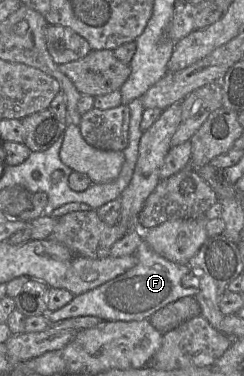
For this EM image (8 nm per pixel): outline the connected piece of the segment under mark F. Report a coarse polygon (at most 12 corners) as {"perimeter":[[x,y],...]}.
{"perimeter":[[143,240],[126,273],[47,312],[139,321],[181,298],[187,264]]}

